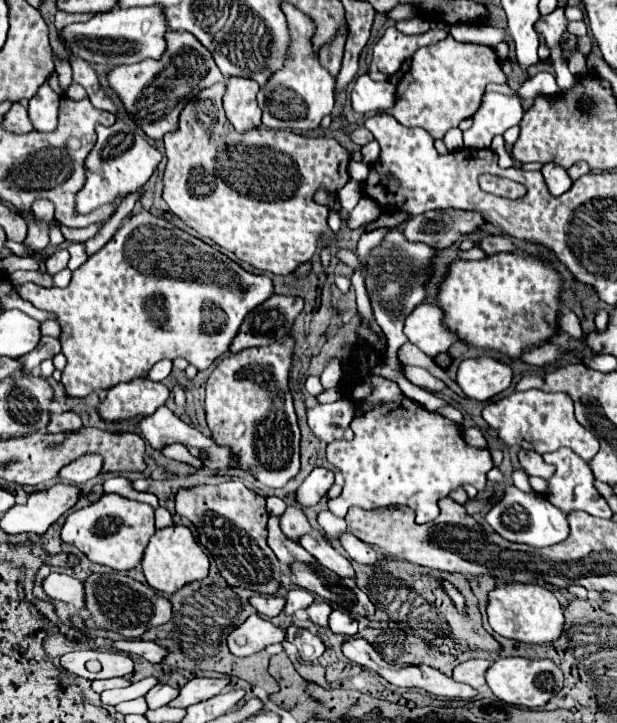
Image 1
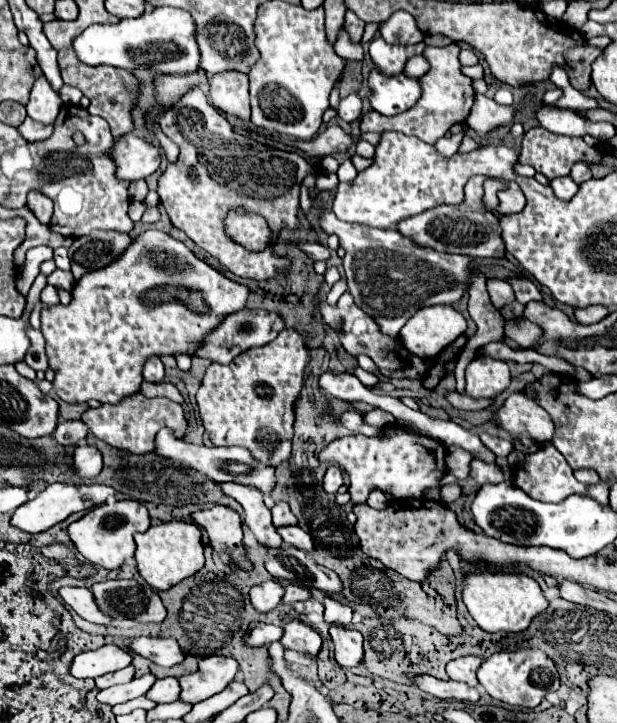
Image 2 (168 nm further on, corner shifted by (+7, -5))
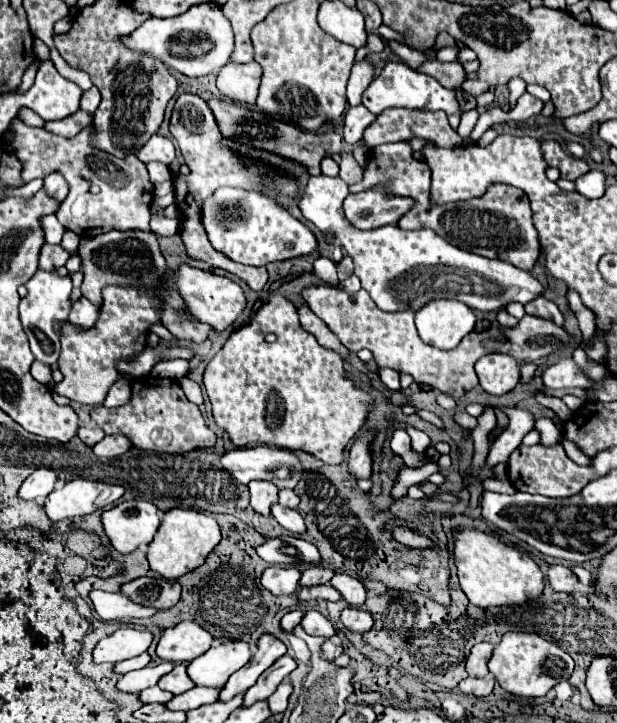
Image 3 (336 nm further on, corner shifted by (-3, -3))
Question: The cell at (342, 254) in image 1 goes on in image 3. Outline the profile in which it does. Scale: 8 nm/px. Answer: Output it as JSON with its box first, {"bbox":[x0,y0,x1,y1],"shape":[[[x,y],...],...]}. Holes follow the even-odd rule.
{"bbox":[201,187,317,267],"shape":[[[219,187],[211,197],[205,199],[201,219],[213,249],[243,265],[261,267],[273,261],[309,255],[313,249],[317,249],[317,239],[313,233],[287,209],[259,191]]]}

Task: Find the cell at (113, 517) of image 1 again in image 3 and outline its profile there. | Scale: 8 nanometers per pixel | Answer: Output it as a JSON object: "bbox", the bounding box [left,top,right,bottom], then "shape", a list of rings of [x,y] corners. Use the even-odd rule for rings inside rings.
{"bbox":[103,499,159,553],"shape":[[[145,499],[121,501],[103,511],[103,527],[111,545],[119,553],[131,553],[151,543],[159,527],[159,509]]]}

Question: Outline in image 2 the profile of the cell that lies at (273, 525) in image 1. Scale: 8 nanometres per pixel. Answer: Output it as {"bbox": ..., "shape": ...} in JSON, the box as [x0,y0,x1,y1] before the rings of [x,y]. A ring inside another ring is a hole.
{"bbox":[217,481,283,549],"shape":[[[233,481],[231,483],[217,483],[217,485],[221,487],[221,491],[225,495],[231,495],[233,499],[237,499],[241,503],[243,513],[245,513],[243,521],[251,529],[255,539],[265,547],[281,549],[283,539],[271,523],[271,511],[265,507],[261,493],[253,487],[245,487],[245,485],[239,485]]]}

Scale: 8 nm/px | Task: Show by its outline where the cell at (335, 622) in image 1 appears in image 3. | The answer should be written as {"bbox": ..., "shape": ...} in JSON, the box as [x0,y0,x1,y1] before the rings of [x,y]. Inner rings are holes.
{"bbox":[331,573,365,605],"shape":[[[337,573],[331,579],[331,585],[335,585],[335,589],[341,593],[341,597],[349,605],[363,605],[365,603],[365,585],[361,579],[345,575],[345,573]]]}

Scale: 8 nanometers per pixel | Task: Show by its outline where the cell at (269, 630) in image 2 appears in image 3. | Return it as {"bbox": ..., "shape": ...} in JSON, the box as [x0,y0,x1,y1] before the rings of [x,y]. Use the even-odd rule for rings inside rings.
{"bbox":[281,611,303,631],"shape":[[[289,611],[289,613],[285,613],[283,615],[283,621],[281,621],[281,627],[285,629],[285,631],[293,631],[299,623],[301,623],[301,619],[303,619],[303,611]]]}

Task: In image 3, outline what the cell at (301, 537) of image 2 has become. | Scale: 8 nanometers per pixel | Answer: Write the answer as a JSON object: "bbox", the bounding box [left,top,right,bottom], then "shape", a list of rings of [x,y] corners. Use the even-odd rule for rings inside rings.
{"bbox":[271,503,305,533],"shape":[[[275,503],[273,509],[271,509],[271,515],[273,515],[287,531],[291,531],[291,533],[303,533],[303,531],[305,531],[303,517],[301,517],[295,509],[287,509],[287,507]]]}

